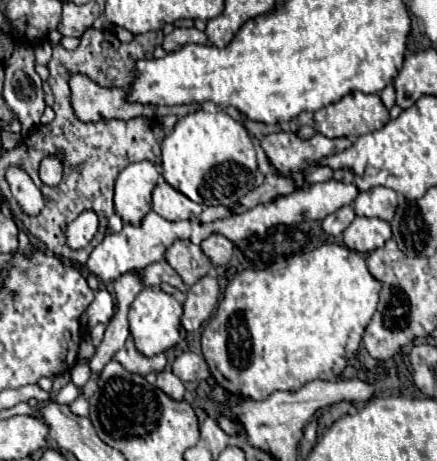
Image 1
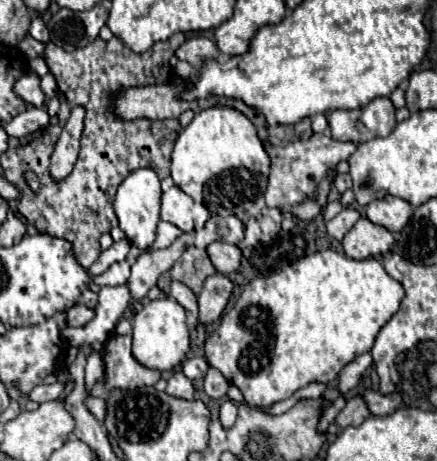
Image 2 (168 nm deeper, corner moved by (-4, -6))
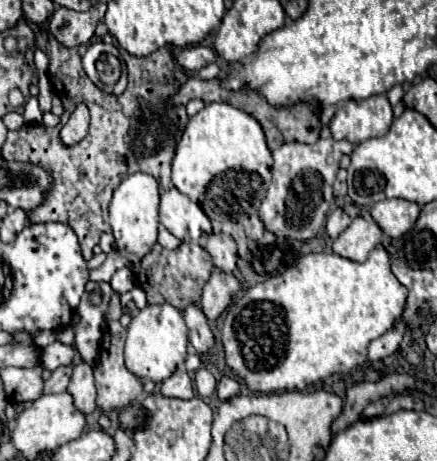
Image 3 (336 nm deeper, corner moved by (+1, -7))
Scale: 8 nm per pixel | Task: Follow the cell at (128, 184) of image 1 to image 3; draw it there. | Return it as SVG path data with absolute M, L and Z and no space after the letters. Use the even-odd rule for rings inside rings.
M137 172L127 176L113 192L109 204L109 224L113 228L115 244L121 256L125 256L131 264L139 264L141 258L151 252L153 244L157 242L157 228L159 228L159 190L157 180L149 174Z

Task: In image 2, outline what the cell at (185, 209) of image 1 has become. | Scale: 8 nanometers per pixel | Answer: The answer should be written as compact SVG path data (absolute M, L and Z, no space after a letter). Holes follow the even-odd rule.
M172 185L168 191L162 193L160 217L162 221L168 221L182 231L194 231L208 221L210 213L204 205L194 203L192 197L188 197L182 189Z

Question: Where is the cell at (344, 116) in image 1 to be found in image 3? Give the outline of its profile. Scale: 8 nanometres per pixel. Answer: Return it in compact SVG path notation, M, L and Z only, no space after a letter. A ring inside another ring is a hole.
M377 94L365 100L349 100L341 104L329 122L329 128L335 140L349 140L351 144L359 144L375 136L385 136L391 122L391 104L385 94Z

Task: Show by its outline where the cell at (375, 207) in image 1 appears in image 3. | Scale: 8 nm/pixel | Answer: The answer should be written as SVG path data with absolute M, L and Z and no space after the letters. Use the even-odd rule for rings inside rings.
M391 198L375 204L371 208L371 216L389 238L401 238L405 232L411 230L411 224L415 224L419 208L421 206L415 202Z

